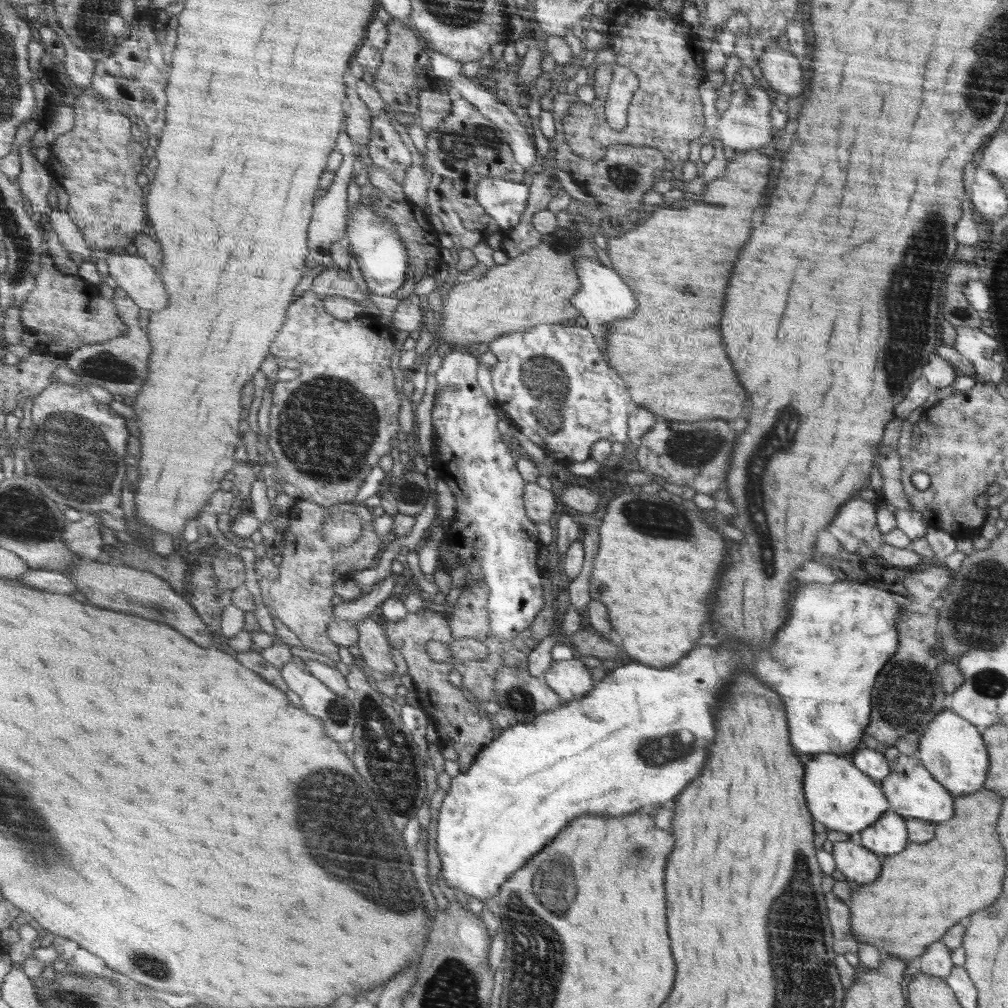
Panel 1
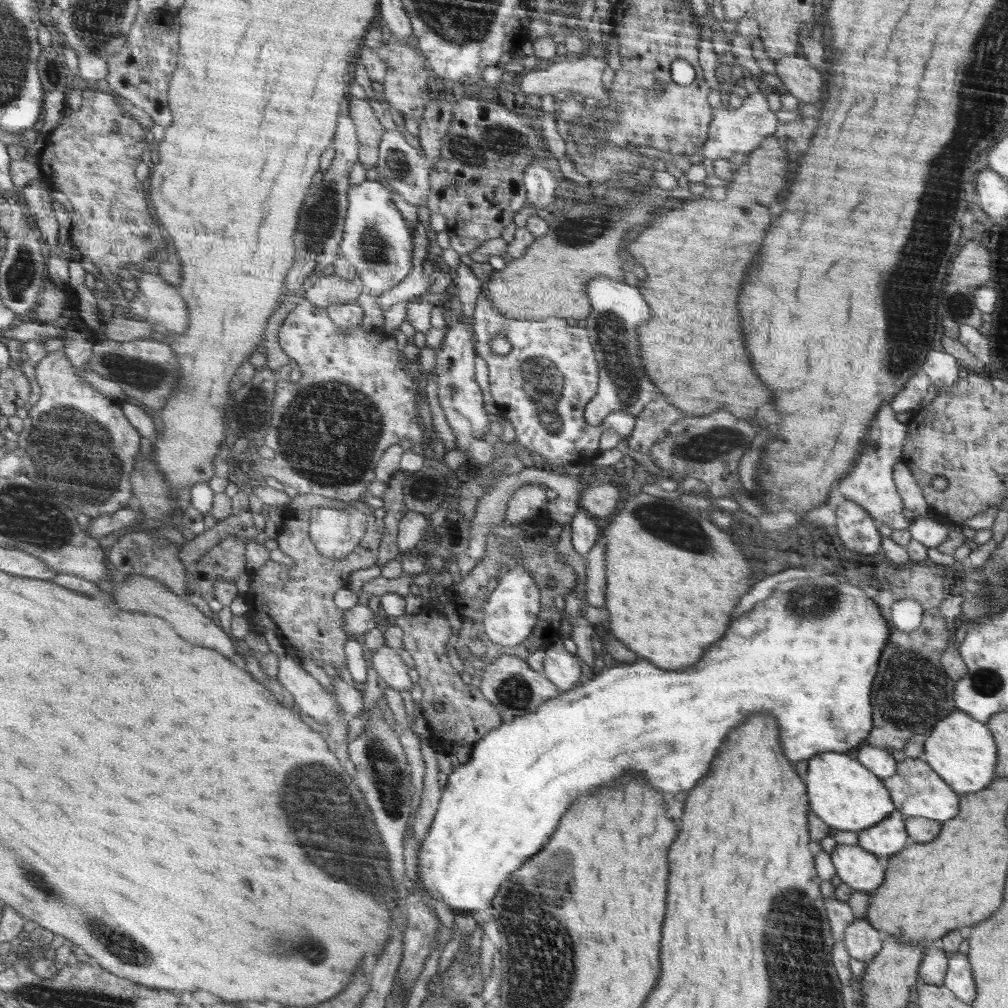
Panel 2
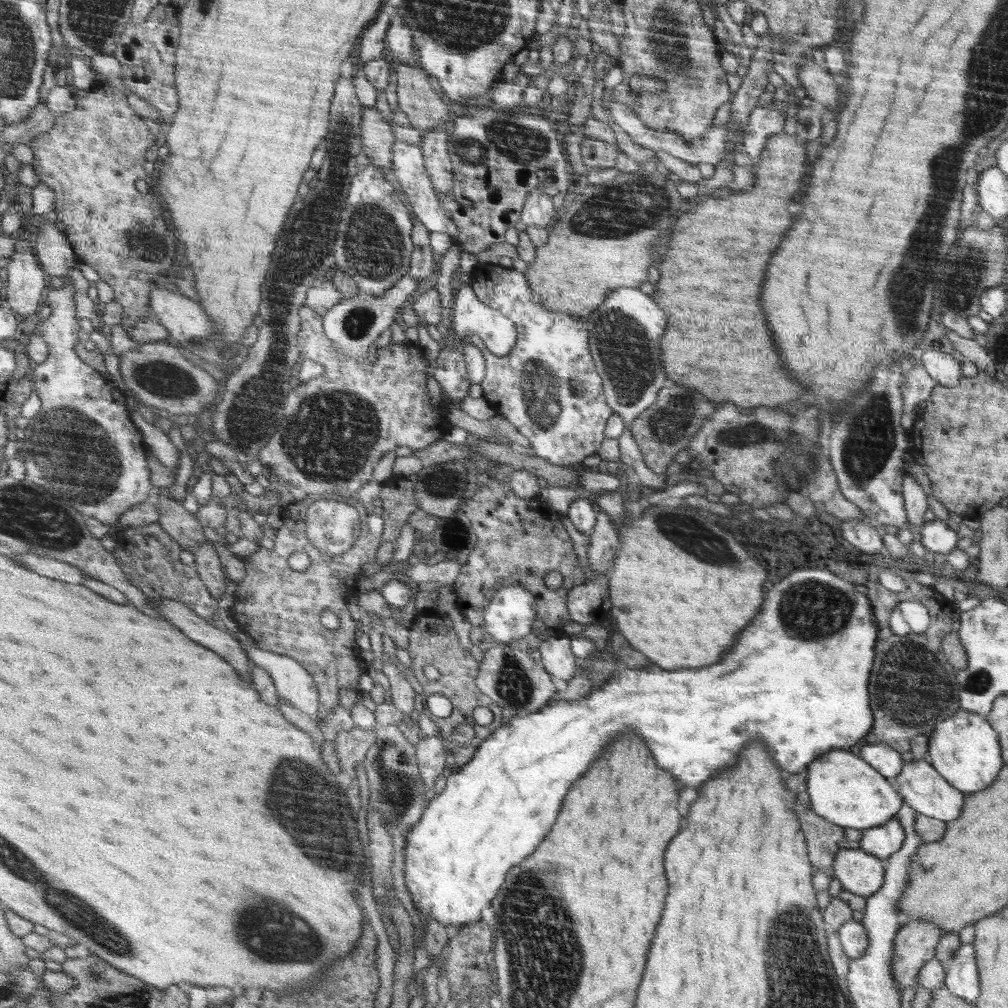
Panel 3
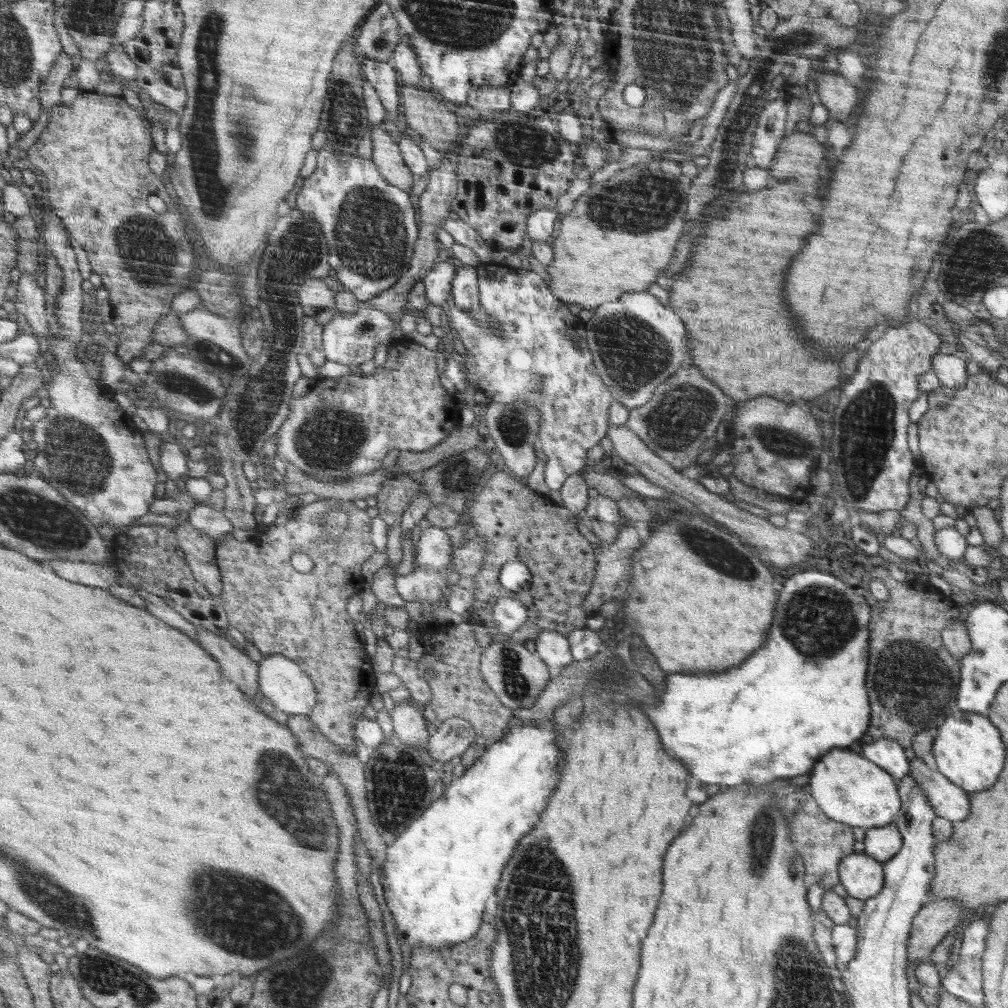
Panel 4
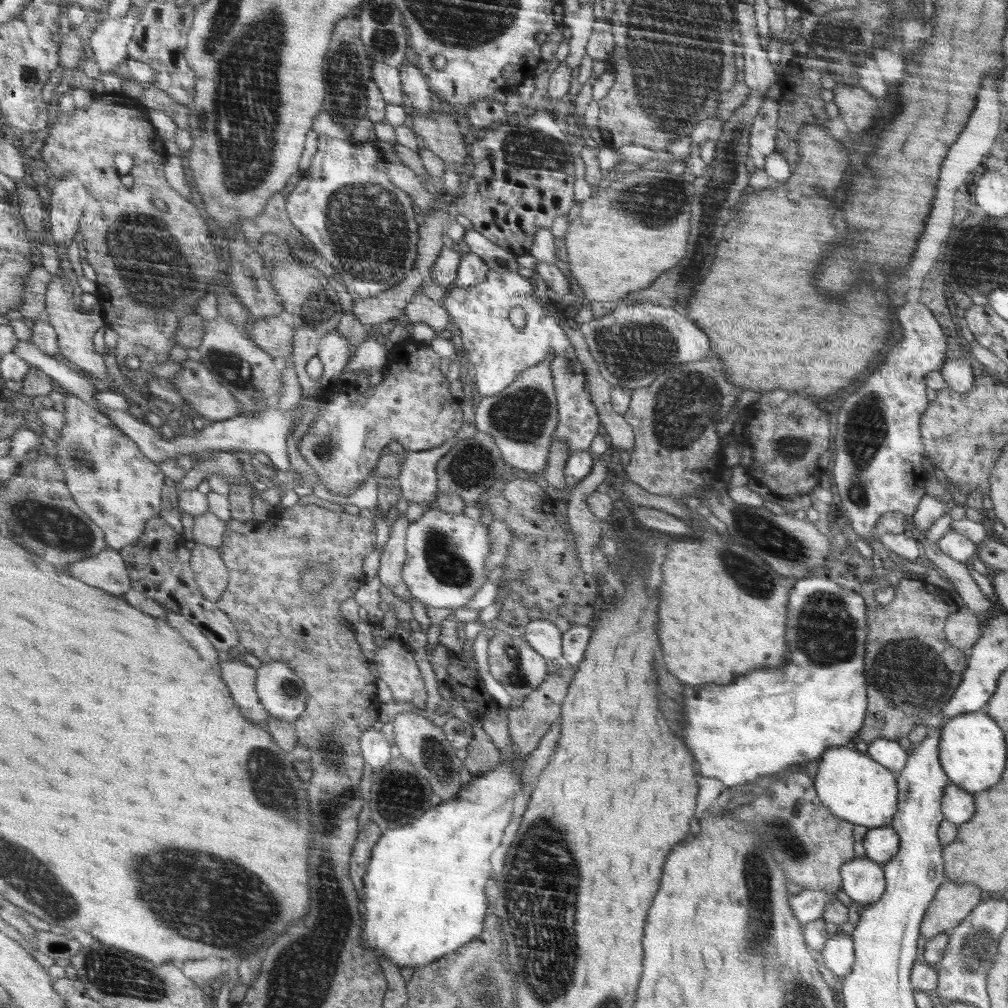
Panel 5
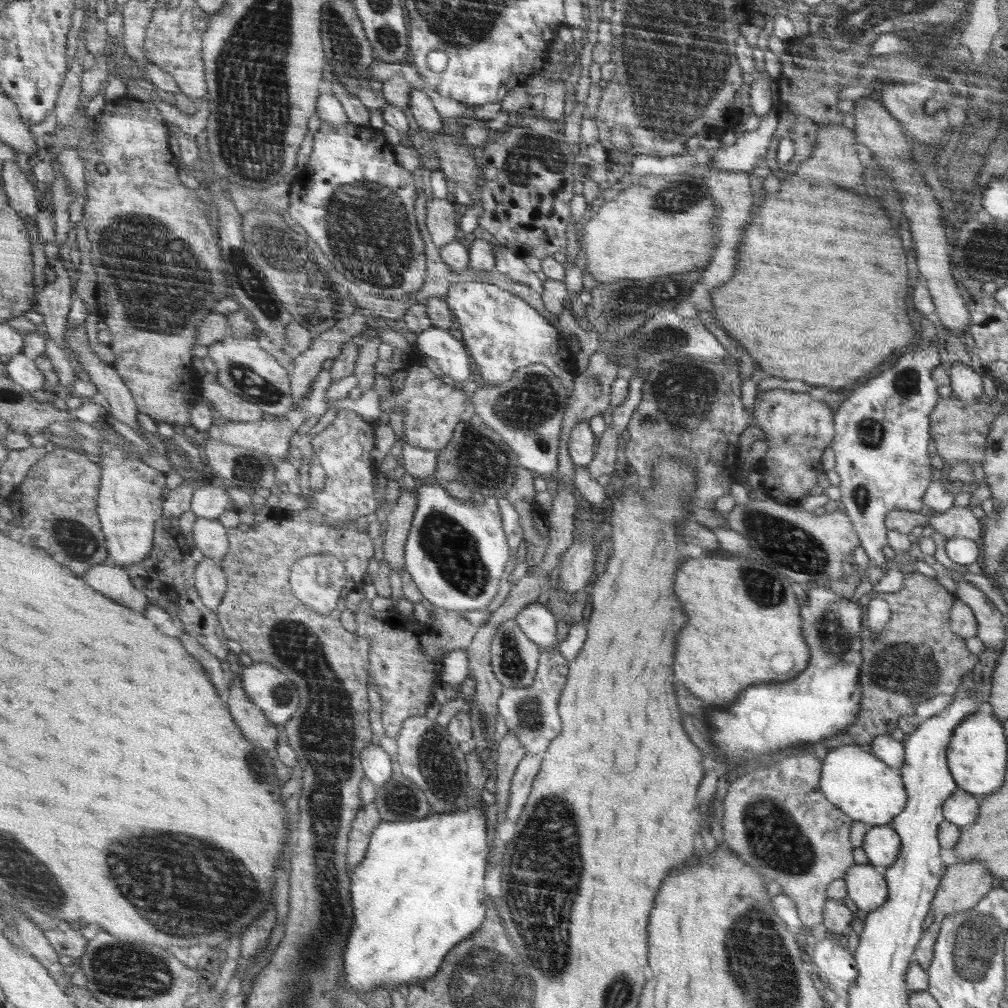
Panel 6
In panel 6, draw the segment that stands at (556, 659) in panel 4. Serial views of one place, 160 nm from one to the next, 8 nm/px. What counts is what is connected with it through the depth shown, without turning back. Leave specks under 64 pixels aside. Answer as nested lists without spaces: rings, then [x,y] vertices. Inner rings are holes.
[[[542,599],[520,610],[515,621],[522,632],[542,649],[552,648],[555,644],[559,644],[558,617]]]

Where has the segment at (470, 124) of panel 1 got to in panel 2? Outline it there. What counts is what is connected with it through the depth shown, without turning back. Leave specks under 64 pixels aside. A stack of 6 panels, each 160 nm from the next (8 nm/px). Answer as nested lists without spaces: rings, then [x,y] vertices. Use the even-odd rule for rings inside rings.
[[[464,97],[453,101],[452,123],[448,134],[442,138],[442,158],[434,166],[429,165],[431,181],[427,207],[432,214],[441,214],[446,218],[445,231],[449,234],[451,247],[461,255],[476,251],[480,244],[490,238],[500,237],[500,232],[512,222],[514,212],[520,210],[526,202],[524,176],[529,164],[535,160],[543,160],[538,156],[538,152],[542,154],[544,148],[536,132],[514,112],[506,110],[504,106],[498,106],[498,102],[492,100],[494,98],[476,100]]]

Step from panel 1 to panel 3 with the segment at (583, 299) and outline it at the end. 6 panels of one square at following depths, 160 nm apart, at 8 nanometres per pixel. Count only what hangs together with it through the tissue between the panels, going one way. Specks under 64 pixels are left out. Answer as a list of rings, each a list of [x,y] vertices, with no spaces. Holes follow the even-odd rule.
[[[620,287],[612,292],[597,310],[585,318],[588,327],[589,349],[597,373],[603,380],[605,399],[610,408],[622,417],[624,432],[617,438],[622,467],[632,466],[636,470],[636,478],[641,481],[642,488],[662,490],[666,485],[667,474],[652,472],[643,461],[643,454],[631,433],[631,425],[642,412],[657,402],[658,390],[666,382],[666,374],[662,372],[660,352],[660,336],[666,330],[666,314],[654,304],[654,300],[636,290],[636,288]]]

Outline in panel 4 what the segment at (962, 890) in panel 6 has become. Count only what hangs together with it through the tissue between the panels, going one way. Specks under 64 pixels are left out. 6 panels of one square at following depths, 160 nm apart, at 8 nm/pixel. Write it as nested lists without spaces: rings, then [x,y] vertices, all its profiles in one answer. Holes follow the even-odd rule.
[[[932,900],[925,903],[914,918],[908,940],[908,961],[920,962],[930,958],[940,941],[951,934],[962,912],[957,900]]]

